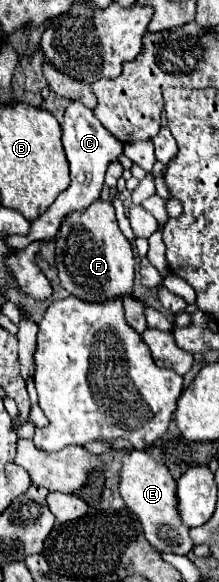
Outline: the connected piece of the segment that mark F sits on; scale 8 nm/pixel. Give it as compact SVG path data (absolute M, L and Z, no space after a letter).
M96 200L88 212L68 216L56 234L56 268L62 288L84 302L106 302L110 298L134 296L134 252L118 228L110 202Z

